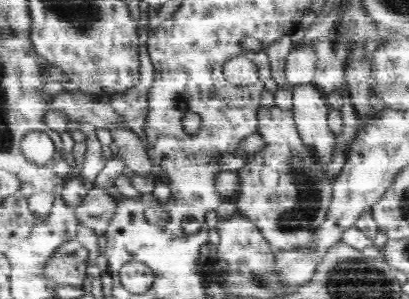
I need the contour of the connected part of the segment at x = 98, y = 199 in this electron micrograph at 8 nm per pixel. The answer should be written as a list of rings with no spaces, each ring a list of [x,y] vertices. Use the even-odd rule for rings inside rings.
[[[93,187],[79,205],[75,206],[75,216],[79,224],[90,227],[97,236],[107,231],[117,199],[101,187]]]

